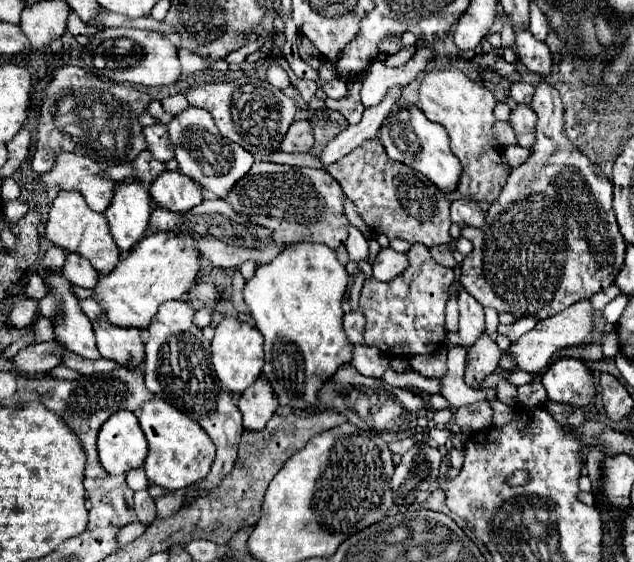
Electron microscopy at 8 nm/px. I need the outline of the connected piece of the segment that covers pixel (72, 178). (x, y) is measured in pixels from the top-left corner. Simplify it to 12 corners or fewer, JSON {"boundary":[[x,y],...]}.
{"boundary":[[61,152],[45,188],[81,192],[105,212],[117,186],[97,160]]}

